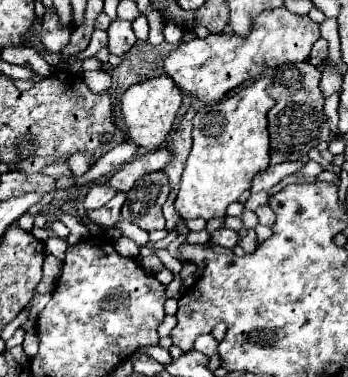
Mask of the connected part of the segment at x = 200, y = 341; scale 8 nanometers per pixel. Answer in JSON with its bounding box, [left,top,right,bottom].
[194,335,218,357]

